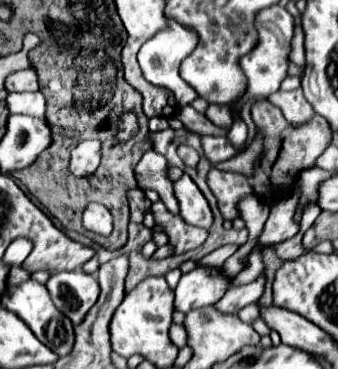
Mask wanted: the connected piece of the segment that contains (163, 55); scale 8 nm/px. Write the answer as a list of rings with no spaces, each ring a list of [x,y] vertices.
[[[168,19],[168,27],[164,31],[156,33],[150,41],[146,41],[138,53],[138,63],[142,67],[146,81],[152,85],[170,89],[174,93],[178,105],[190,105],[196,99],[196,91],[192,91],[192,87],[178,75],[178,67],[180,67],[182,59],[194,51],[196,41],[198,41],[198,35],[194,31],[180,27],[180,23],[176,23],[174,19]]]

